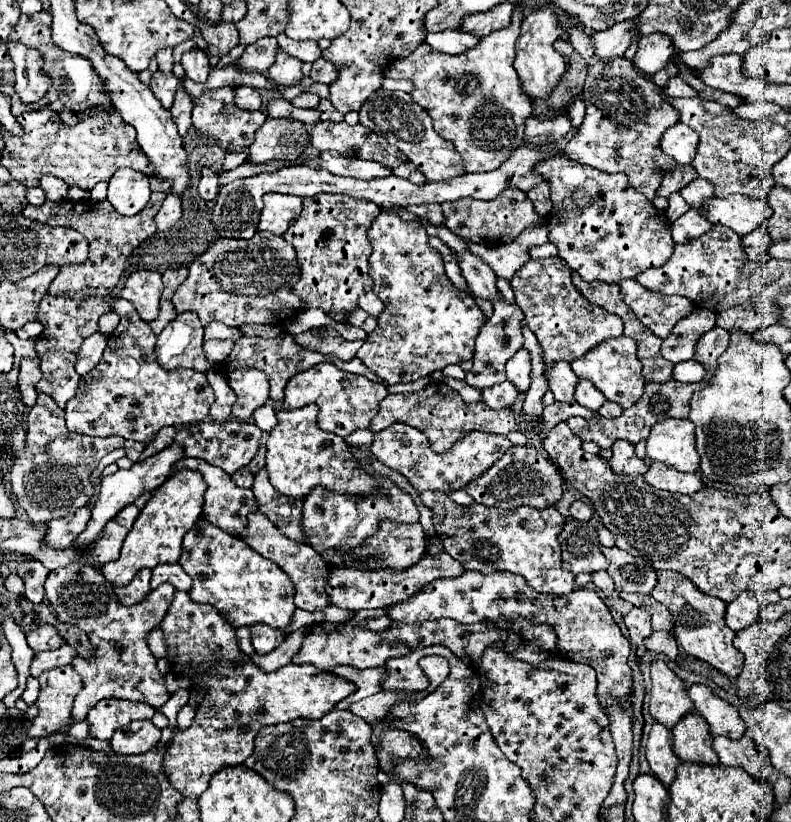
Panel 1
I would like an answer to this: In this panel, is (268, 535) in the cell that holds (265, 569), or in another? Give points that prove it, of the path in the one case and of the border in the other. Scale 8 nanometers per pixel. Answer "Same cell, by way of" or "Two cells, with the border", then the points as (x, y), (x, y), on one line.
Two cells, with the border (242, 537), (252, 550), (261, 554), (264, 558), (272, 560), (272, 562), (275, 562), (288, 574), (294, 585), (293, 601), (297, 608)

